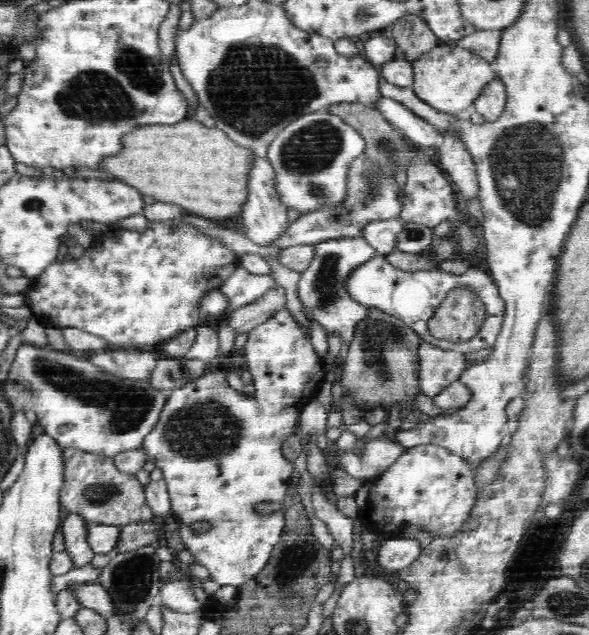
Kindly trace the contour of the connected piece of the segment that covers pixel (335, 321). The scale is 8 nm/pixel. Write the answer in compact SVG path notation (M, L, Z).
M363 236L326 240L314 245L314 258L300 276L298 297L307 319L321 325L329 335L339 336L347 345L353 342L357 326L369 316L365 305L351 298L347 290L347 280L361 264L369 262L377 255L376 249Z

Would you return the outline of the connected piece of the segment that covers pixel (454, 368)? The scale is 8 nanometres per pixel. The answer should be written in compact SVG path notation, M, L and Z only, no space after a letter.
M423 342L419 349L418 364L421 394L434 398L459 379L467 368L467 357L458 350L441 350Z

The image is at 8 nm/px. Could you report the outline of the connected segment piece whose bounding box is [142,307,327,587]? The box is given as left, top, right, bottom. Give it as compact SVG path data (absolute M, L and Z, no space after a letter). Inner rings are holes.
M286 307L278 310L267 322L264 322L264 324L253 328L248 334L248 341L244 346L244 350L246 364L249 372L252 374L252 382L255 386L253 396L236 391L230 387L230 385L228 386L228 384L218 384L218 382L210 380L210 373L204 374L198 378L189 378L182 388L176 388L172 392L169 392L166 400L167 404L161 413L159 422L150 430L150 434L146 436L142 443L142 447L146 449L146 460L153 458L156 467L162 470L163 478L168 487L168 494L170 495L172 517L182 521L182 528L180 528L179 534L180 537L182 537L182 543L184 543L185 550L190 551L195 557L196 562L209 570L210 578L213 581L220 583L221 586L230 584L230 586L235 587L252 580L254 576L268 564L268 560L272 558L274 547L279 543L282 531L285 527L285 516L283 515L283 512L280 510L274 511L266 516L266 518L258 518L256 504L260 504L260 502L279 503L285 497L286 491L289 488L288 484L291 481L291 474L295 471L295 466L294 461L290 462L285 457L285 454L283 453L283 442L287 439L287 436L291 435L293 430L301 424L301 416L306 408L306 404L310 404L315 400L317 392L320 390L320 386L325 382L327 373L324 370L325 363L323 359L318 357L318 354L314 351L310 332L296 323L296 320L294 320ZM203 520L208 522L208 524L211 524L211 529L205 532L201 531L199 534L194 534L189 527L190 524Z

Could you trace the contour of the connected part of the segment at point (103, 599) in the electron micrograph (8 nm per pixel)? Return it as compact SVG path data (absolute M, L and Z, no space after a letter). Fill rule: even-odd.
M97 581L71 585L68 591L78 599L81 607L94 609L105 619L116 614L116 607L110 599L110 593Z

